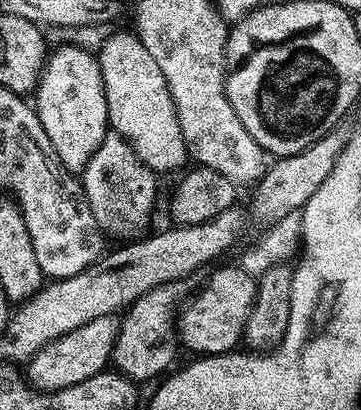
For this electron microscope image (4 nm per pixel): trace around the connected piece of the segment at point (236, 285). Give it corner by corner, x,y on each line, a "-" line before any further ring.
239,265
234,267
216,266
211,276
207,279
207,284
199,291
199,296
188,305
183,311
183,316
177,319
177,335
191,351
196,351
196,356
224,355
227,351
234,351
240,346
243,339
243,330
247,324
247,318
251,312
251,306
255,300
256,276
243,271

